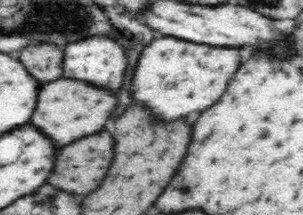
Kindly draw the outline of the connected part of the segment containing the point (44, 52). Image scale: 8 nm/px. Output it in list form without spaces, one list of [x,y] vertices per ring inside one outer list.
[[[52,44],[26,46],[18,54],[18,60],[40,82],[52,82],[56,78],[62,78],[62,50],[58,46]]]

